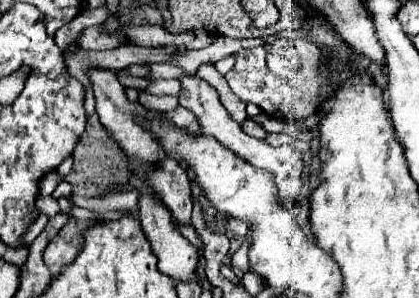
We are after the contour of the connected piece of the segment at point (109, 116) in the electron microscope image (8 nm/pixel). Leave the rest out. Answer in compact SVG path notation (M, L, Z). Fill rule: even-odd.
M91 70L89 72L89 78L93 82L93 92L95 92L95 100L97 100L97 114L99 114L99 120L101 124L111 132L111 136L119 142L121 148L125 148L125 152L133 158L137 158L139 162L143 164L153 164L157 162L159 158L165 156L165 152L161 150L161 144L155 140L155 136L141 126L141 122L137 120L137 114L145 116L145 118L153 118L151 114L147 114L141 104L131 104L127 102L127 96L125 96L125 90L123 86L119 84L115 72L111 70Z

